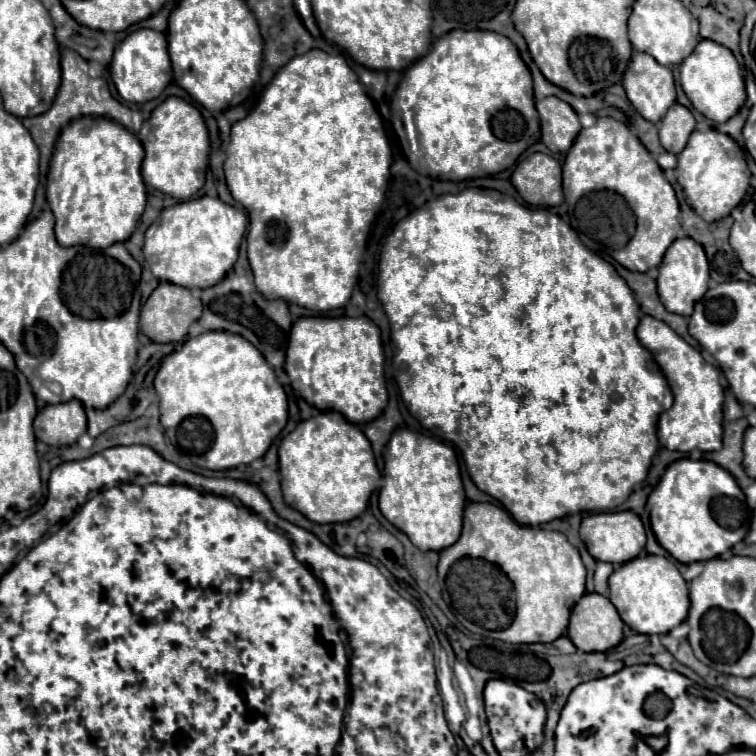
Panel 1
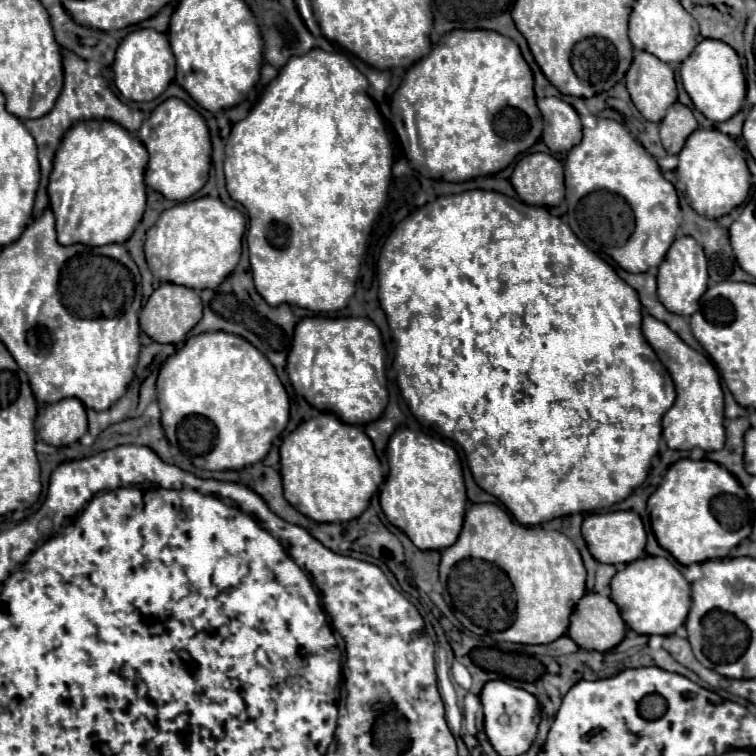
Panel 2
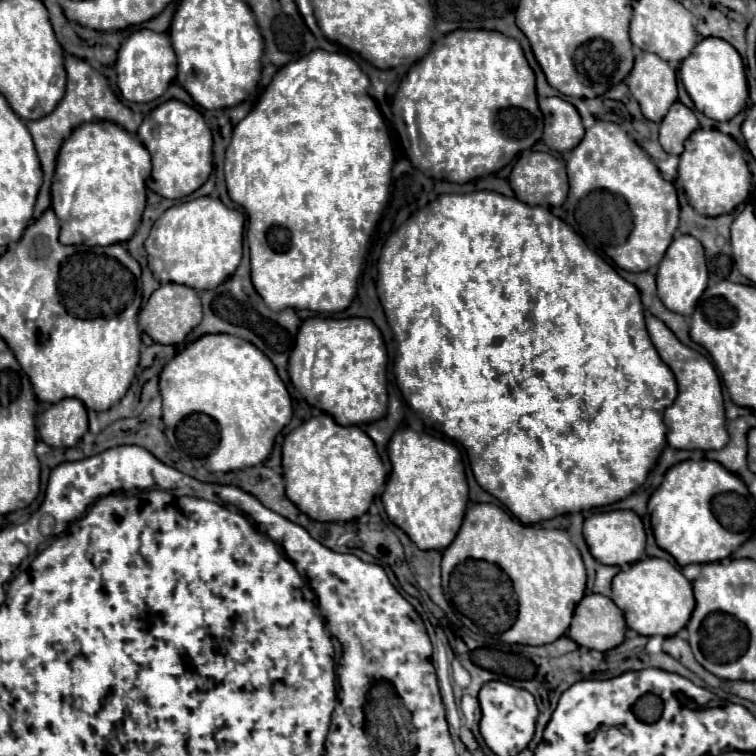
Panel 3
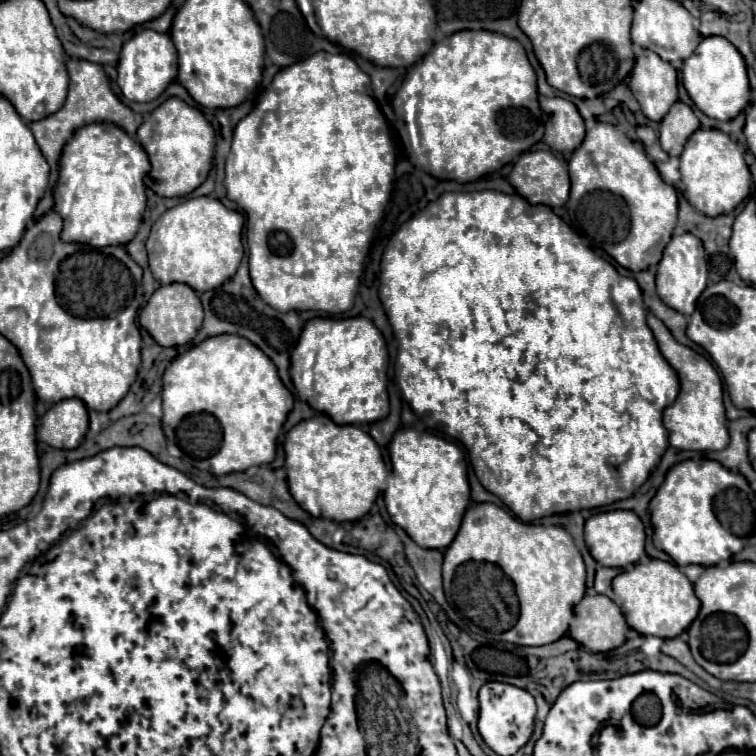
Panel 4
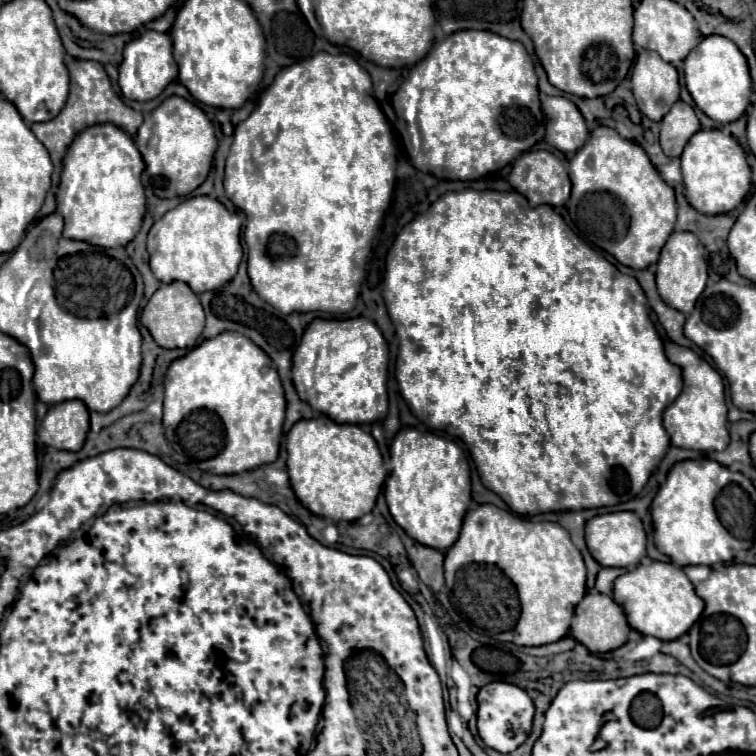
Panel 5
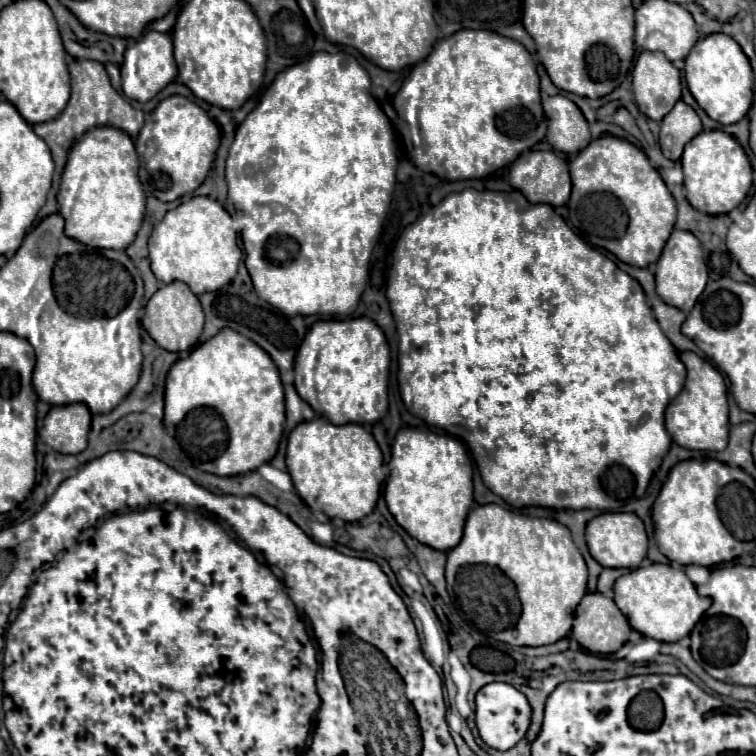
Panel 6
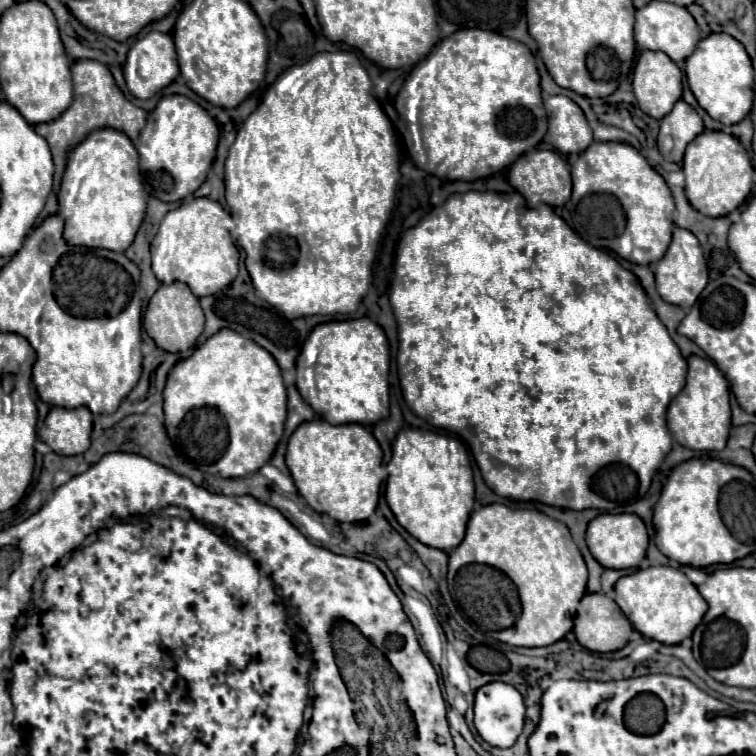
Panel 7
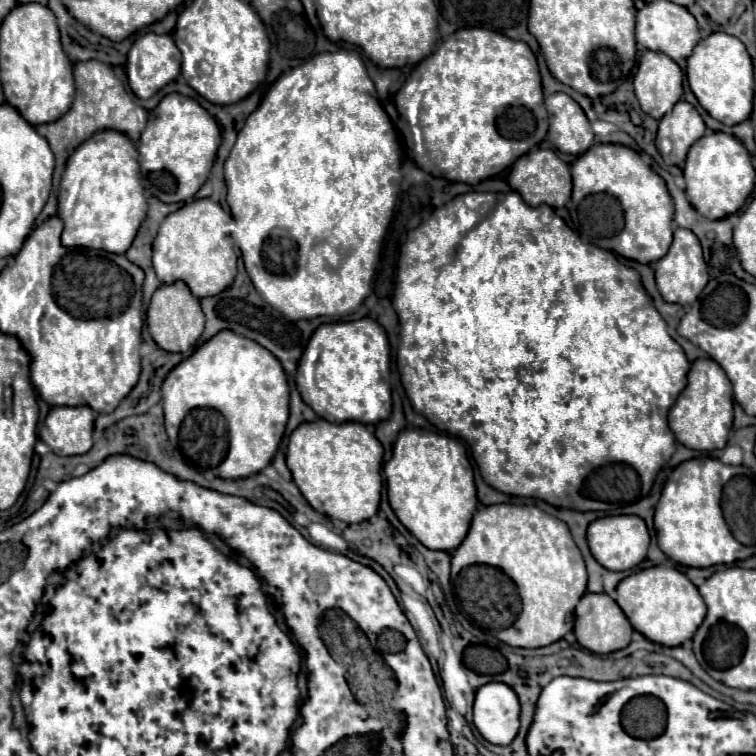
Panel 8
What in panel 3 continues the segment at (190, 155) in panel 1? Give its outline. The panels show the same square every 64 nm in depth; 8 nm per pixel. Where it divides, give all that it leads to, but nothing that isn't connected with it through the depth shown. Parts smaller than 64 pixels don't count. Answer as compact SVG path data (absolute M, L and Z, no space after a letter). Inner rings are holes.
M174 98L160 104L158 108L152 110L150 118L144 120L144 124L138 128L138 140L148 148L152 156L152 176L148 180L148 188L154 190L156 194L164 198L172 198L172 200L184 198L192 194L194 190L198 190L208 180L212 172L212 132L196 108L186 106L184 102L174 100Z

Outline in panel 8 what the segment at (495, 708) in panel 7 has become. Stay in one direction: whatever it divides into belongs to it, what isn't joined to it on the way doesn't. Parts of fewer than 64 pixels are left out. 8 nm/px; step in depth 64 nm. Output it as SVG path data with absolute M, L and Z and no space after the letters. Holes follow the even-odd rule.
M488 682L476 690L474 724L492 744L510 744L520 728L520 702L502 682Z

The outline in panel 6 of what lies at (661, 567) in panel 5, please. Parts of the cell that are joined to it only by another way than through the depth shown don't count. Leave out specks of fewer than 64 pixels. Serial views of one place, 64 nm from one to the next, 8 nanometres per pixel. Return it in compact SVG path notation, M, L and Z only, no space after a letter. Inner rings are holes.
M652 563L620 576L614 584L614 602L634 630L660 642L682 640L708 610L708 600L696 592L696 586L688 580L683 567L670 563Z

